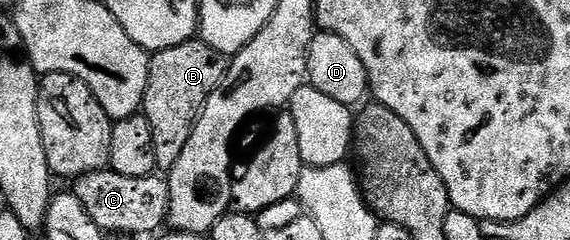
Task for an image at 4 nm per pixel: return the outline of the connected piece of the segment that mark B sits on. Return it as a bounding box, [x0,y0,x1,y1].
[141,39,228,171]

